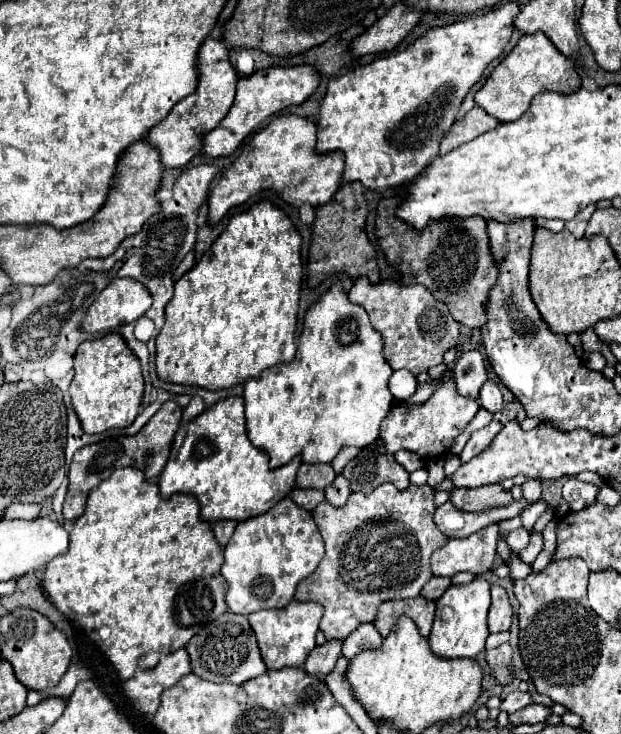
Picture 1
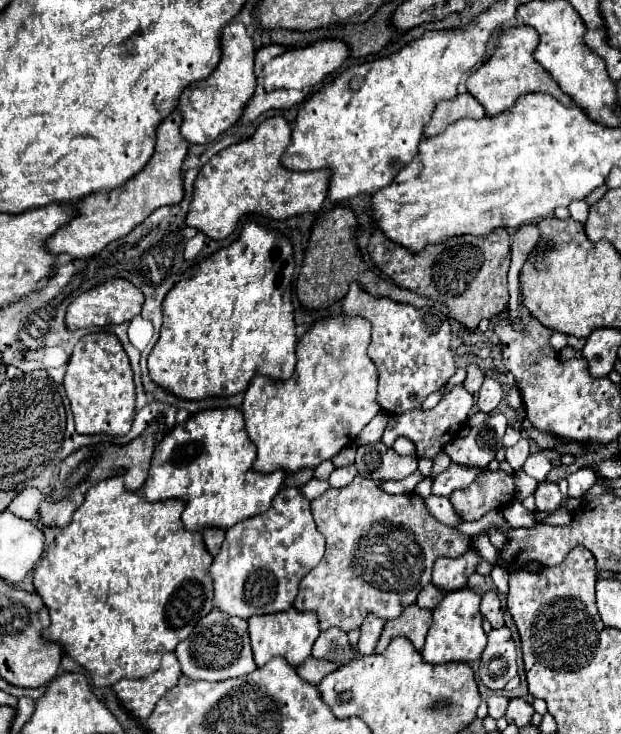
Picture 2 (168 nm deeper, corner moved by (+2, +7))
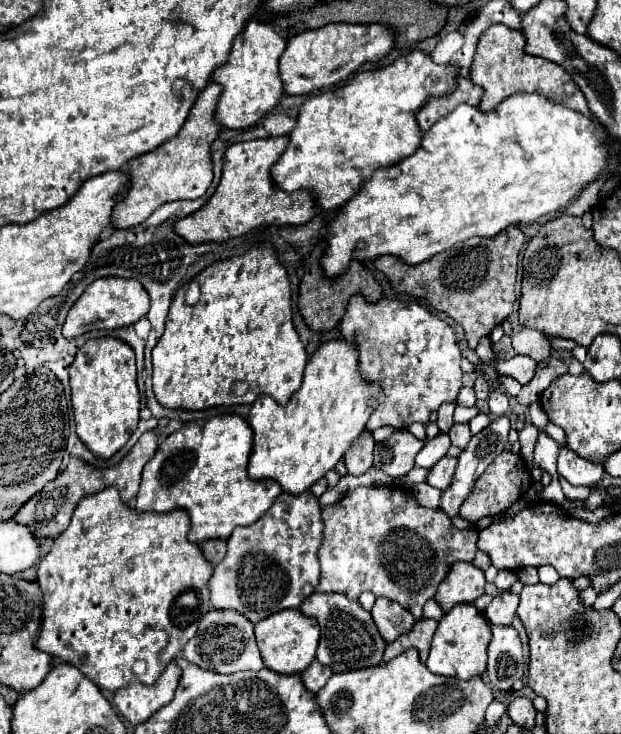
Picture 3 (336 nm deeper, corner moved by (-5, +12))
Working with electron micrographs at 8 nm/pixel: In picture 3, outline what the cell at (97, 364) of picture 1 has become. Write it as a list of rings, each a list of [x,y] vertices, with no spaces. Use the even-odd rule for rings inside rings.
[[[90,338],[70,366],[72,408],[80,440],[100,458],[118,452],[138,426],[140,392],[136,386],[134,350],[118,338]]]

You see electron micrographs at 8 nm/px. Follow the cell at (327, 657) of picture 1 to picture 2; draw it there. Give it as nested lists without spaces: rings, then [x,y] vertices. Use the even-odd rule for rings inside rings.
[[[309,657],[303,665],[299,665],[297,675],[299,675],[303,681],[311,683],[311,685],[319,685],[321,679],[323,679],[325,675],[329,675],[335,667],[337,667],[337,665],[335,665],[333,661],[315,661],[313,657]]]

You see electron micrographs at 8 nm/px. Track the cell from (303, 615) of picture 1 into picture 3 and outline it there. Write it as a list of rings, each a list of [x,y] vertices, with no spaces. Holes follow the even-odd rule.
[[[282,610],[274,616],[268,616],[266,620],[260,620],[254,624],[256,642],[264,660],[264,666],[278,672],[278,674],[296,674],[310,666],[310,662],[316,656],[318,640],[320,640],[320,628],[318,620],[310,616],[302,616],[300,610]]]

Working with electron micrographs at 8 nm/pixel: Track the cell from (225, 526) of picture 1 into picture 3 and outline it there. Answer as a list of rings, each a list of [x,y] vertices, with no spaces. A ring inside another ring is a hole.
[[[216,538],[216,540],[206,540],[206,542],[202,542],[200,546],[202,546],[202,552],[204,552],[206,560],[208,560],[212,566],[216,566],[216,564],[224,558],[224,554],[226,554],[226,540],[220,540],[220,538]]]

